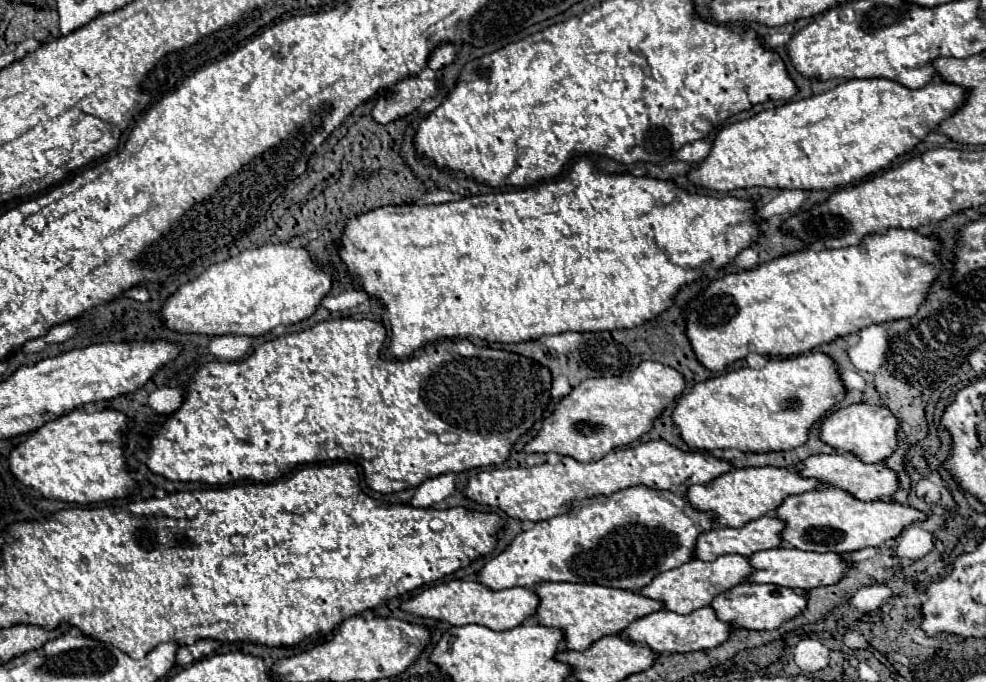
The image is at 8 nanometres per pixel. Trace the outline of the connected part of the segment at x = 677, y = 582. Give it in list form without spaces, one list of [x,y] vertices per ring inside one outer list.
[[[729,554],[729,556],[719,556],[713,562],[703,562],[703,560],[691,560],[679,568],[667,570],[663,574],[659,574],[657,578],[653,578],[653,582],[649,586],[645,586],[641,590],[643,596],[647,598],[655,598],[665,602],[667,610],[673,610],[677,614],[689,614],[701,606],[707,606],[715,596],[731,590],[733,586],[739,584],[747,584],[749,576],[755,572],[755,568],[751,566],[747,556],[741,554]]]

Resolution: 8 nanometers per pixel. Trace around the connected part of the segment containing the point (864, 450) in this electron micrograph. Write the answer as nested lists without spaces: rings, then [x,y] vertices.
[[[853,404],[833,412],[821,426],[821,440],[833,446],[837,452],[853,452],[863,462],[883,462],[897,450],[897,428],[899,420],[891,414],[887,406]]]

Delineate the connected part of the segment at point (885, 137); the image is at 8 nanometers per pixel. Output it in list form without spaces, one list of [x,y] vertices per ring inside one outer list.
[[[887,78],[845,80],[823,94],[763,110],[749,120],[723,128],[717,134],[709,156],[699,164],[699,168],[689,172],[689,178],[695,184],[717,192],[749,186],[833,190],[885,170],[897,156],[911,152],[929,132],[935,132],[943,120],[953,116],[963,106],[965,98],[967,90],[949,82],[931,82],[919,90],[911,90]]]

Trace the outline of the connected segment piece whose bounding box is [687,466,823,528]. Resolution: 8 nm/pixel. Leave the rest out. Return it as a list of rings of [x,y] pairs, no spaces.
[[[763,466],[763,468],[735,468],[709,484],[693,486],[687,490],[687,500],[697,510],[711,510],[717,514],[717,524],[741,528],[751,520],[757,520],[769,512],[775,512],[787,496],[797,496],[809,490],[817,490],[823,486],[817,478],[803,478],[797,470],[777,468],[777,466]]]

